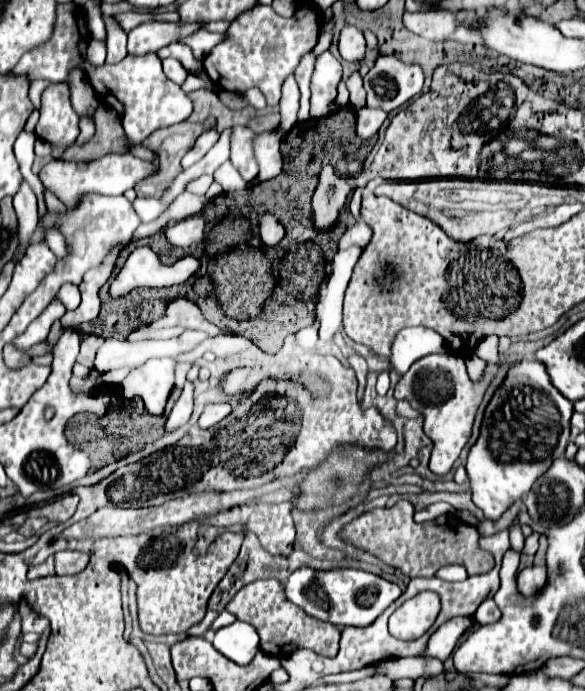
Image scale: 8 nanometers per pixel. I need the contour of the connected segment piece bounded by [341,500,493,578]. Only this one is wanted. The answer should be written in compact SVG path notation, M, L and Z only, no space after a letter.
M399 500L393 508L381 508L361 514L357 520L343 528L343 538L355 546L369 550L385 564L399 568L405 576L435 576L435 572L447 564L461 564L469 574L489 572L493 568L493 556L477 546L479 532L463 522L459 516L443 516L433 522L417 524L413 520L413 506Z

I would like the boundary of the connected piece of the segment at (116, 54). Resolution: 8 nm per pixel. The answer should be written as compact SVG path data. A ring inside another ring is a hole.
M103 14L107 28L111 28L111 34L107 38L107 62L115 64L121 62L127 56L127 34L117 25L114 18Z

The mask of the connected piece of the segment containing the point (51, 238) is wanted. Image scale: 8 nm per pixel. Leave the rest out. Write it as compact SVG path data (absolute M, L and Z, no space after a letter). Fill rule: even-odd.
M49 230L47 232L47 244L49 244L49 248L57 254L57 256L61 256L61 258L65 258L69 252L65 252L67 250L67 244L65 244L65 240L63 240L63 234L59 232L59 230Z

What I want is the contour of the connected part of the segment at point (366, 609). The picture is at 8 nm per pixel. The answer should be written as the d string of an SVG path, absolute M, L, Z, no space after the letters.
M303 566L287 578L285 594L293 604L297 604L301 610L305 610L309 616L317 620L331 622L335 626L369 626L387 606L391 606L401 596L401 588L365 570L313 570L309 566Z

